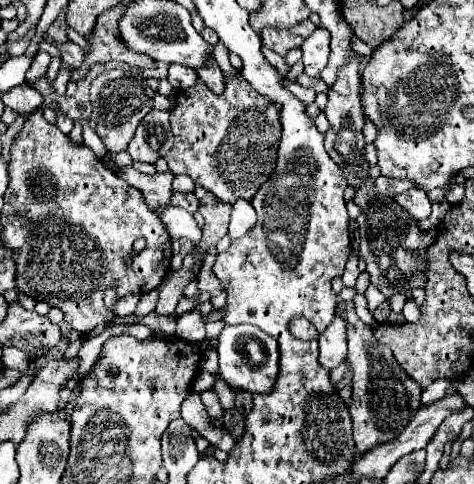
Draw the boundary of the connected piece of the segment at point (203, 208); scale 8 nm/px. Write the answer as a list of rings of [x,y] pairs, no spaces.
[[[197,187],[195,195],[199,199],[199,213],[205,217],[203,239],[199,243],[201,259],[203,259],[207,247],[215,245],[223,235],[227,235],[227,225],[229,225],[229,217],[231,217],[231,205],[219,201],[215,195],[211,195],[203,187]]]

